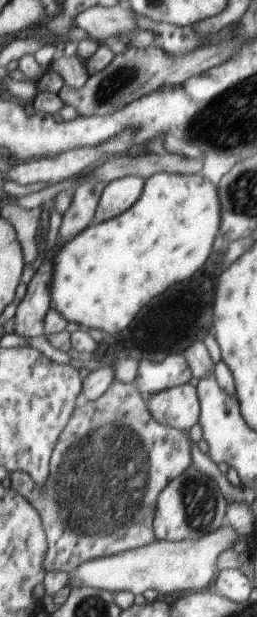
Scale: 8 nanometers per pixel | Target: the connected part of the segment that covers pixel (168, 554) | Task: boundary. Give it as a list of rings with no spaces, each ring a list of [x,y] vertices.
[[[226,523],[225,526],[221,526],[211,534],[205,534],[199,540],[187,539],[179,542],[158,540],[135,550],[125,550],[121,554],[113,554],[113,556],[105,556],[81,564],[72,575],[69,575],[68,586],[71,589],[89,586],[89,588],[113,593],[131,592],[135,596],[143,594],[145,590],[157,590],[158,594],[163,596],[173,592],[187,592],[187,590],[199,592],[212,587],[213,580],[219,572],[217,567],[219,554],[233,549],[240,538],[233,530],[233,526]]]

